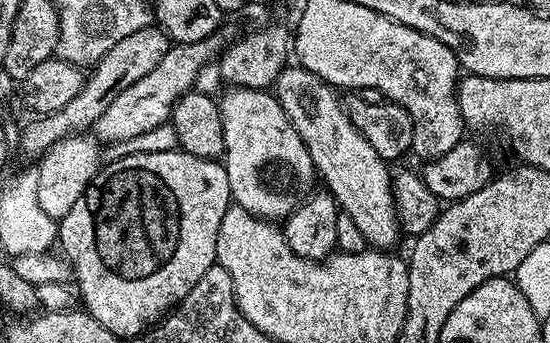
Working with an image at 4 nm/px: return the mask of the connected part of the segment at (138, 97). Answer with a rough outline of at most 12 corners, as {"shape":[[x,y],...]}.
{"shape":[[228,20],[194,44],[169,45],[154,72],[94,123],[104,144],[167,123],[198,72],[242,27]]}

